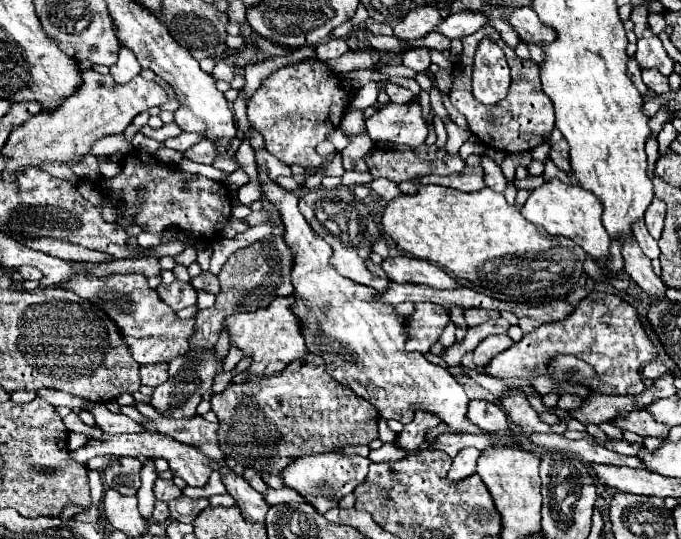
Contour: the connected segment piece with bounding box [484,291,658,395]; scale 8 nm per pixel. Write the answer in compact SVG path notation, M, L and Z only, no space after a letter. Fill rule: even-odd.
M592 291L576 305L574 313L568 315L564 321L544 323L536 331L524 335L522 341L514 343L504 353L492 357L492 361L486 363L484 373L500 379L518 377L526 379L528 385L532 385L534 375L550 375L548 365L556 355L574 355L586 361L596 371L594 381L586 381L586 385L592 387L594 393L634 395L644 389L640 369L644 369L646 363L654 361L658 353L644 333L638 313L632 305L616 295Z

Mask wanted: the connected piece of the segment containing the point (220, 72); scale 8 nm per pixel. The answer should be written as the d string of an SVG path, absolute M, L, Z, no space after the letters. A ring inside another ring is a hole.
M218 61L216 63L216 67L214 67L214 71L212 71L212 75L216 77L216 79L222 79L222 81L232 81L232 77L234 77L234 71L232 71L232 67L230 67L230 61Z

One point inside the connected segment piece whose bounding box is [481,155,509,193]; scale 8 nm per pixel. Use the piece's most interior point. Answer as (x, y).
(493, 177)

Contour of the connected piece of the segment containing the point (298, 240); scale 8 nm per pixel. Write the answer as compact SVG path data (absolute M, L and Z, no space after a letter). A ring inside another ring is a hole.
M258 167L256 171L258 171L260 187L262 187L262 201L264 199L270 201L278 209L282 223L284 223L284 241L292 253L292 287L294 287L294 299L296 299L290 309L294 309L298 321L302 321L302 333L304 333L308 351L322 355L322 359L326 361L328 373L334 379L350 385L358 397L364 397L366 401L370 401L378 409L378 415L382 419L392 417L392 419L398 419L400 423L412 421L414 411L418 411L418 409L424 409L424 411L438 415L442 423L426 435L428 441L436 441L436 437L442 433L484 433L482 429L478 429L476 425L472 425L466 419L468 397L466 397L462 385L458 385L456 379L448 373L448 369L426 361L422 353L410 353L404 349L404 345L408 341L408 333L406 333L408 317L398 315L392 305L378 303L376 301L378 291L374 291L366 285L358 285L358 283L350 281L348 277L342 277L330 265L330 245L322 237L316 237L314 229L310 229L304 215L300 213L298 197L292 191L282 189L276 181L272 181L264 169Z

